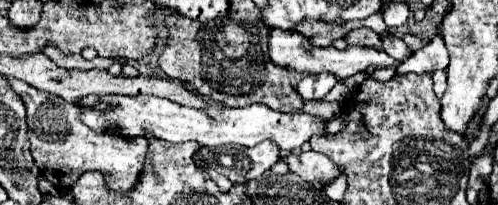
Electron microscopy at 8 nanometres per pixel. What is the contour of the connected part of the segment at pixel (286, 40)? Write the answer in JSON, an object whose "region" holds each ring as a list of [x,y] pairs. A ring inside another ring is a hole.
{"region":[[[272,28],[268,32],[268,50],[270,50],[270,58],[276,66],[294,70],[302,76],[310,76],[310,74],[318,74],[318,72],[332,72],[340,80],[344,80],[358,72],[366,72],[368,66],[398,66],[400,64],[396,60],[390,60],[390,56],[384,50],[374,50],[374,48],[362,48],[362,46],[348,46],[346,50],[336,50],[334,46],[318,48],[304,34],[300,34],[296,30]]]}

